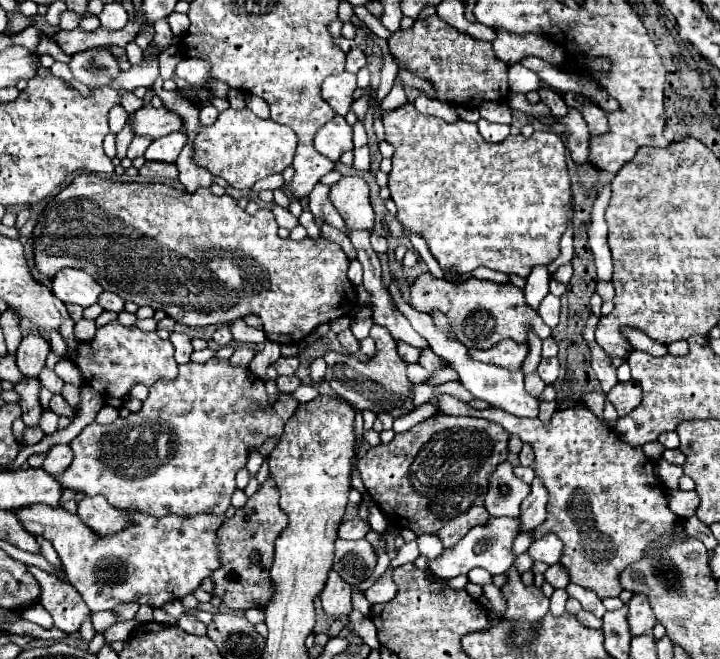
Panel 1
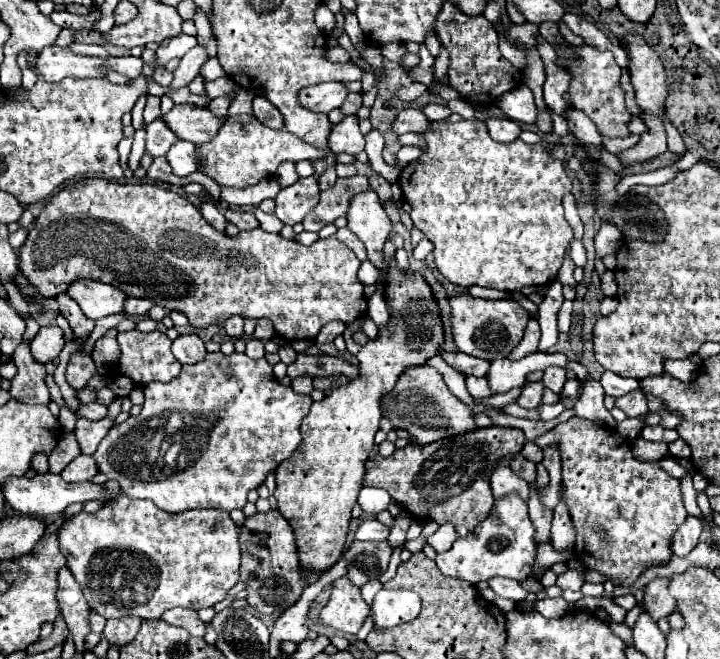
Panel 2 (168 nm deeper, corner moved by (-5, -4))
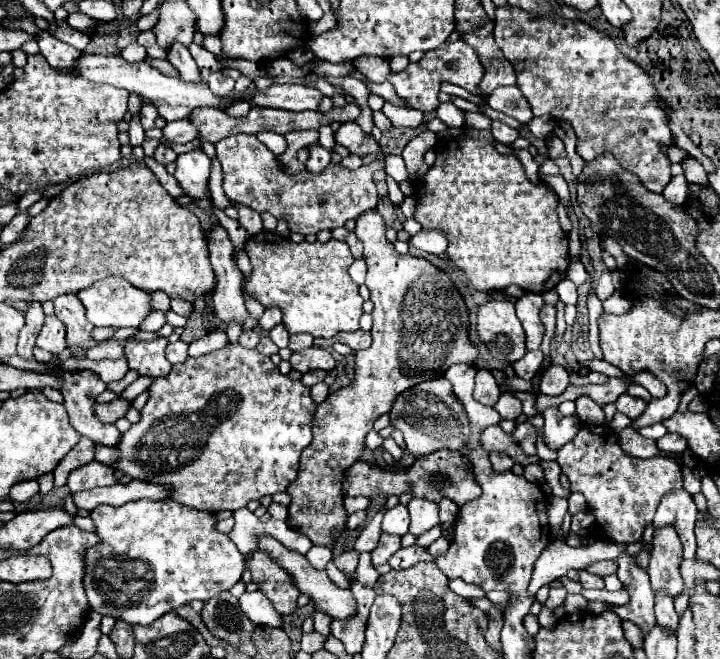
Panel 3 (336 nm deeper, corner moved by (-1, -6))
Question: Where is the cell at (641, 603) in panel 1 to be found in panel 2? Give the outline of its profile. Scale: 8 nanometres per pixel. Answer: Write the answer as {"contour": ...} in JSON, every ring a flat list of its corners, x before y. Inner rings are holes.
{"contour":[[654,580,644,590,644,604,646,612,658,622,660,618,668,618,676,610,676,600,666,590,668,580]]}

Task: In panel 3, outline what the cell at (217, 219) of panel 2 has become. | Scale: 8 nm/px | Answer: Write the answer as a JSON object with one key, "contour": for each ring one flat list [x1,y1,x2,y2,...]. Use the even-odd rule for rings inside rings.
{"contour":[[222,226,214,228,208,245,210,262,216,272,216,280,218,280,218,286,212,294,216,316,222,322,230,322,230,320,244,322,248,316,244,298,240,292,240,282,244,276,240,274,236,262,232,260,234,246]]}

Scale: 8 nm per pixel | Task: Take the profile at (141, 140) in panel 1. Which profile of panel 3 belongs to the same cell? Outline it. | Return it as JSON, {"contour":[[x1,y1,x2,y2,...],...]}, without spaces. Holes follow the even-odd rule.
{"contour":[[190,120,168,122,162,132,164,132,164,136,166,136,168,140,180,142,180,144,186,144,186,142,192,142,192,140,198,138,198,128,196,128]]}

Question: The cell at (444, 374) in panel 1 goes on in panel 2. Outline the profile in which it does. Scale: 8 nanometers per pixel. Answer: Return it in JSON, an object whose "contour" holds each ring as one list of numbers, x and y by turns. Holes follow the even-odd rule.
{"contour":[[466,376,466,386,468,386,468,392,474,396,474,398,486,398,486,396,492,396,490,394,490,388,486,384,484,378,478,378,478,376]]}

